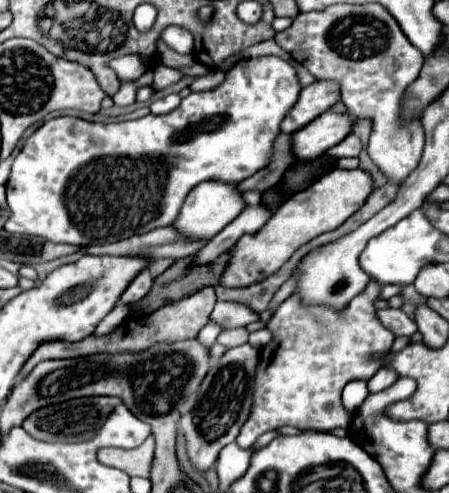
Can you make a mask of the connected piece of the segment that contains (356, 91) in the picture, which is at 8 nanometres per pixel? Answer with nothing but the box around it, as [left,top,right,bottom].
[274,5,424,185]

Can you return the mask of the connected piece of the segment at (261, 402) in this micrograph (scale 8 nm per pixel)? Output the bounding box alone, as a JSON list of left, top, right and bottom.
[236,281,394,449]

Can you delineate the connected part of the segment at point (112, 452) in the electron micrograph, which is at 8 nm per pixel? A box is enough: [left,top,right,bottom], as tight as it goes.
[97,437,154,477]

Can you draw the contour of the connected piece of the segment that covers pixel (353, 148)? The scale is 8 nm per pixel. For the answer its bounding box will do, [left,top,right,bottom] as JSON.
[326,135,362,159]

